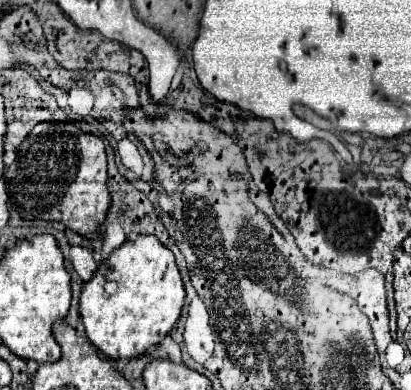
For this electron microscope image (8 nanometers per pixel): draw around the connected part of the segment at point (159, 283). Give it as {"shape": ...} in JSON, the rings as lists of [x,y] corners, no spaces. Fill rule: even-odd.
{"shape":[[[138,235],[134,241],[128,239],[122,247],[118,247],[100,265],[98,273],[84,285],[82,297],[80,297],[80,317],[86,327],[86,337],[108,359],[112,361],[134,359],[144,355],[150,347],[158,345],[166,335],[170,335],[172,327],[180,319],[184,299],[186,299],[186,291],[184,291],[174,255],[154,235]]]}

